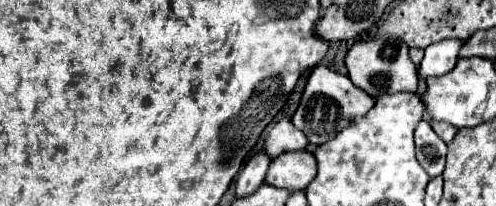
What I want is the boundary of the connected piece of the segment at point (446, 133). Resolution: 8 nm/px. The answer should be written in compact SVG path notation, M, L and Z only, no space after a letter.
M434 123L432 129L436 131L436 135L438 135L444 143L452 143L452 139L454 139L454 135L456 135L456 129L454 129L452 125L448 125L448 123Z

